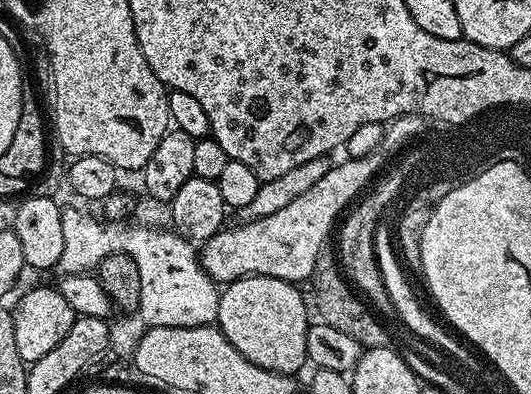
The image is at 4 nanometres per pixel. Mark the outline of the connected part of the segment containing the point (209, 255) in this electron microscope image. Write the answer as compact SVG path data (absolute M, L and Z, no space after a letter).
M398 116L386 127L380 150L370 156L345 158L342 164L334 163L327 174L323 174L320 182L315 182L315 186L311 186L307 194L295 198L295 202L290 202L284 210L267 214L267 218L237 222L234 228L222 227L220 232L200 245L201 265L206 274L221 286L244 276L270 276L290 282L308 281L317 265L319 250L326 247L328 240L325 239L328 238L333 223L335 228L342 213L374 183L373 175L380 170L381 163L385 160L383 153L393 152L396 148L403 147L412 136L419 135L421 124L422 117Z

